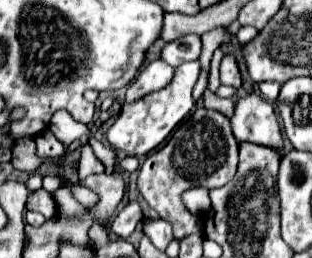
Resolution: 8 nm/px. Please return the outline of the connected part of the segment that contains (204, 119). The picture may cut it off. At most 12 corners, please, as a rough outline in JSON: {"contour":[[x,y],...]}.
{"contour":[[199,106],[139,168],[139,190],[181,240],[181,194],[237,172],[229,118]]}

